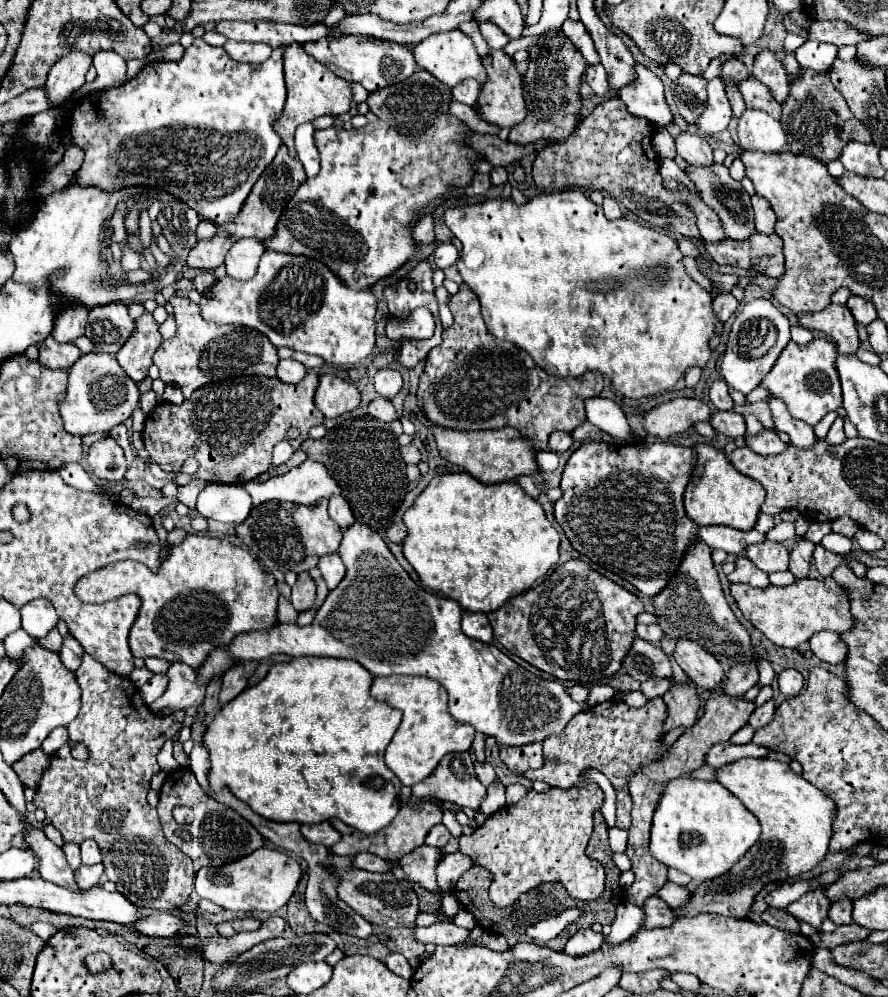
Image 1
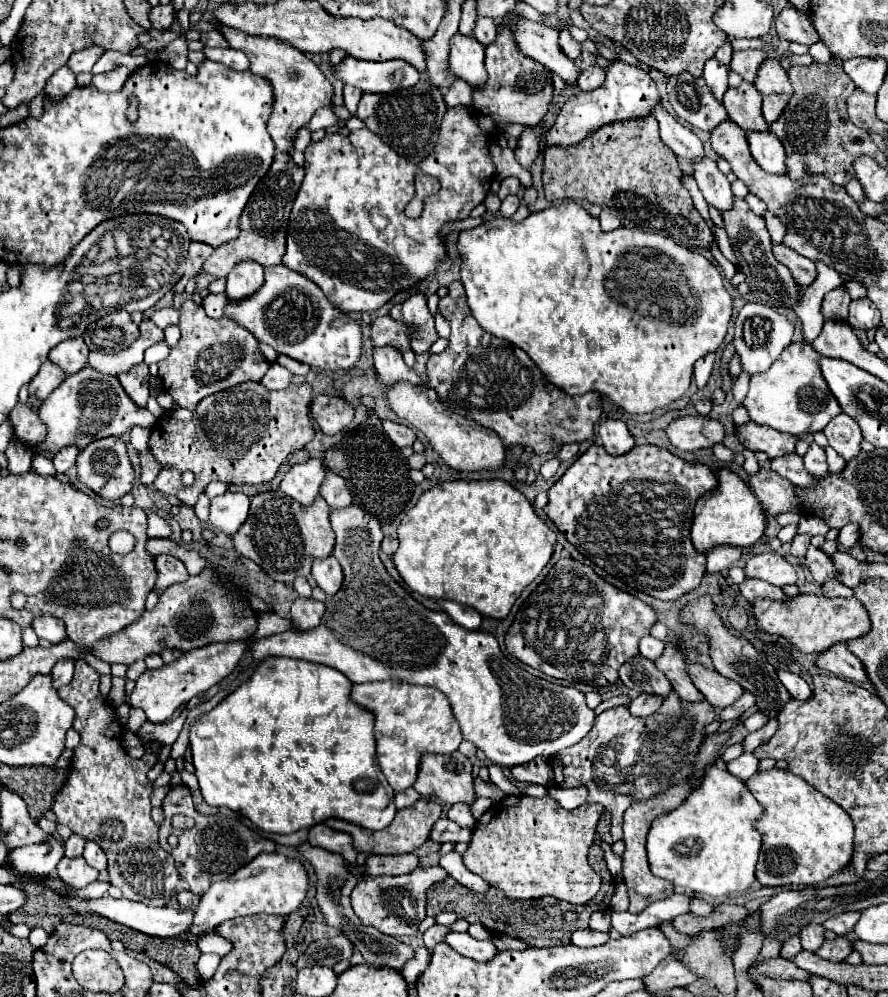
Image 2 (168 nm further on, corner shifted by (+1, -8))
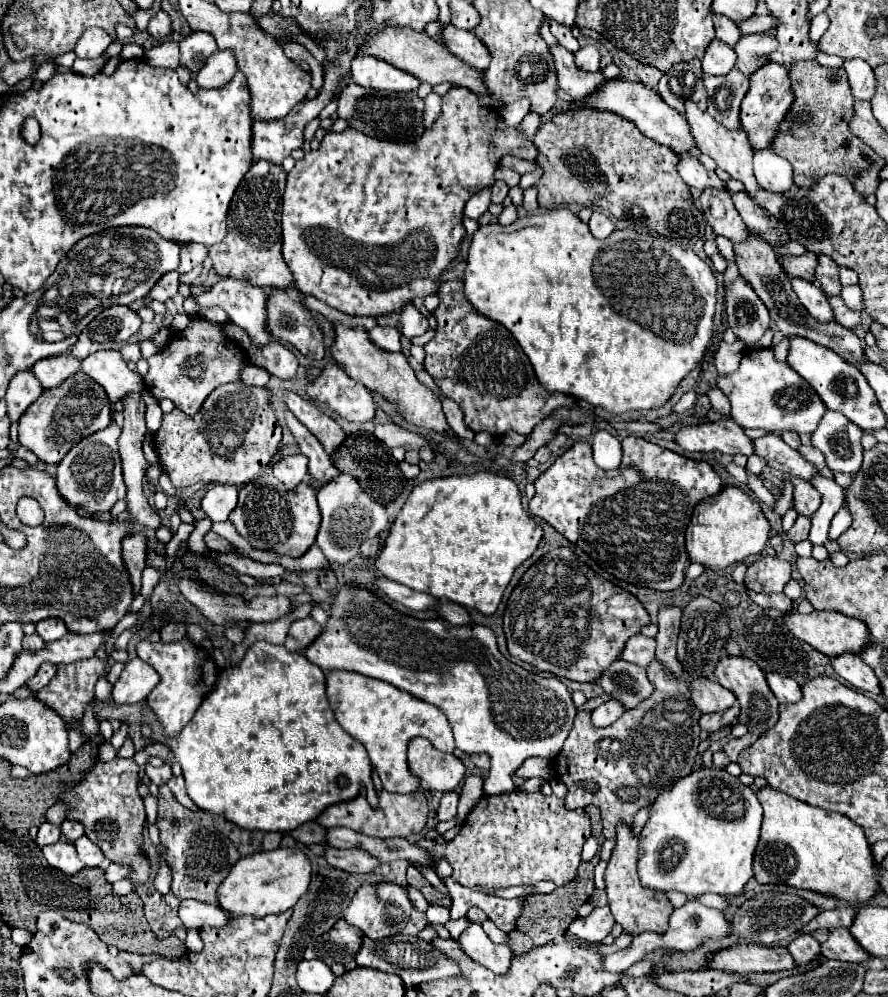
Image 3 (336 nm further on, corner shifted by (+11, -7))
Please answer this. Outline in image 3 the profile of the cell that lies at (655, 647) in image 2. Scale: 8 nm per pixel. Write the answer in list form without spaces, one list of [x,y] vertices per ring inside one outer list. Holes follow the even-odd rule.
[[[636,634],[636,636],[632,636],[626,642],[626,648],[624,648],[624,652],[622,652],[620,658],[646,668],[654,660],[654,650],[656,650],[656,640],[654,638]]]

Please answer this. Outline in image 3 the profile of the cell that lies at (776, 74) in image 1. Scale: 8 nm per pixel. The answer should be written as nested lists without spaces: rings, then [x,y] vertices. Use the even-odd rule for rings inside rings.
[[[768,62],[750,76],[750,90],[748,90],[748,94],[744,96],[744,102],[742,102],[740,122],[742,122],[744,132],[748,134],[752,148],[766,148],[766,146],[772,144],[776,130],[778,130],[778,124],[782,122],[784,114],[788,112],[792,100],[794,100],[794,94],[792,94],[792,88],[790,88],[788,70],[784,66]]]

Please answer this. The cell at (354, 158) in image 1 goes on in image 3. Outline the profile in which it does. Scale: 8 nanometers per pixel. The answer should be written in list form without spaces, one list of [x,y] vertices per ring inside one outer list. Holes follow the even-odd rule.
[[[452,86],[446,96],[444,96],[444,110],[436,118],[436,122],[422,134],[420,140],[416,142],[384,142],[376,138],[368,138],[366,134],[360,134],[360,130],[346,128],[344,132],[328,132],[318,150],[306,152],[302,160],[296,162],[294,170],[288,174],[286,182],[286,192],[284,192],[284,206],[282,206],[282,256],[284,262],[288,264],[294,284],[300,286],[300,292],[310,294],[328,306],[346,312],[346,314],[356,314],[356,316],[378,316],[378,314],[388,314],[392,310],[402,310],[404,304],[408,304],[414,298],[424,298],[428,294],[438,292],[440,286],[440,274],[442,270],[450,264],[450,260],[456,258],[458,246],[466,234],[462,226],[462,216],[464,216],[464,204],[472,194],[482,190],[488,184],[494,184],[494,170],[500,164],[500,158],[504,154],[516,154],[520,158],[536,160],[536,146],[532,142],[526,142],[516,128],[508,128],[500,116],[494,114],[494,110],[488,110],[478,104],[476,94],[468,88],[462,86]]]

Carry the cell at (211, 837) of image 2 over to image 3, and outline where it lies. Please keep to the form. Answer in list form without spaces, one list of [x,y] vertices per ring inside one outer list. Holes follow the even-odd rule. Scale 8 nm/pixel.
[[[166,784],[160,786],[158,794],[158,830],[160,844],[164,846],[164,854],[160,858],[172,870],[172,892],[176,898],[192,898],[198,902],[214,904],[218,884],[226,878],[230,868],[248,854],[260,850],[272,850],[280,846],[280,832],[256,832],[256,830],[240,830],[236,824],[228,822],[224,816],[208,814],[204,810],[190,812],[184,808]],[[172,820],[178,820],[180,826],[172,826]]]

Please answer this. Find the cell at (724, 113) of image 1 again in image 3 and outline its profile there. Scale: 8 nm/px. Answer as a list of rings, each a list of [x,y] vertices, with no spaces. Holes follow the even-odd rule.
[[[712,40],[702,58],[702,72],[708,76],[728,74],[734,68],[734,62],[736,62],[734,50],[730,46],[726,46],[724,42]]]

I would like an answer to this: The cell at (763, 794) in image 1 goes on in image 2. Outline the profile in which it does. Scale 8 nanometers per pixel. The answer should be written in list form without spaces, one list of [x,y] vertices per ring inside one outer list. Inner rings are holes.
[[[782,769],[758,771],[746,781],[746,785],[750,785],[750,791],[766,811],[756,825],[764,841],[756,869],[762,885],[814,887],[850,865],[854,849],[854,825],[842,807],[818,793],[802,777]]]

